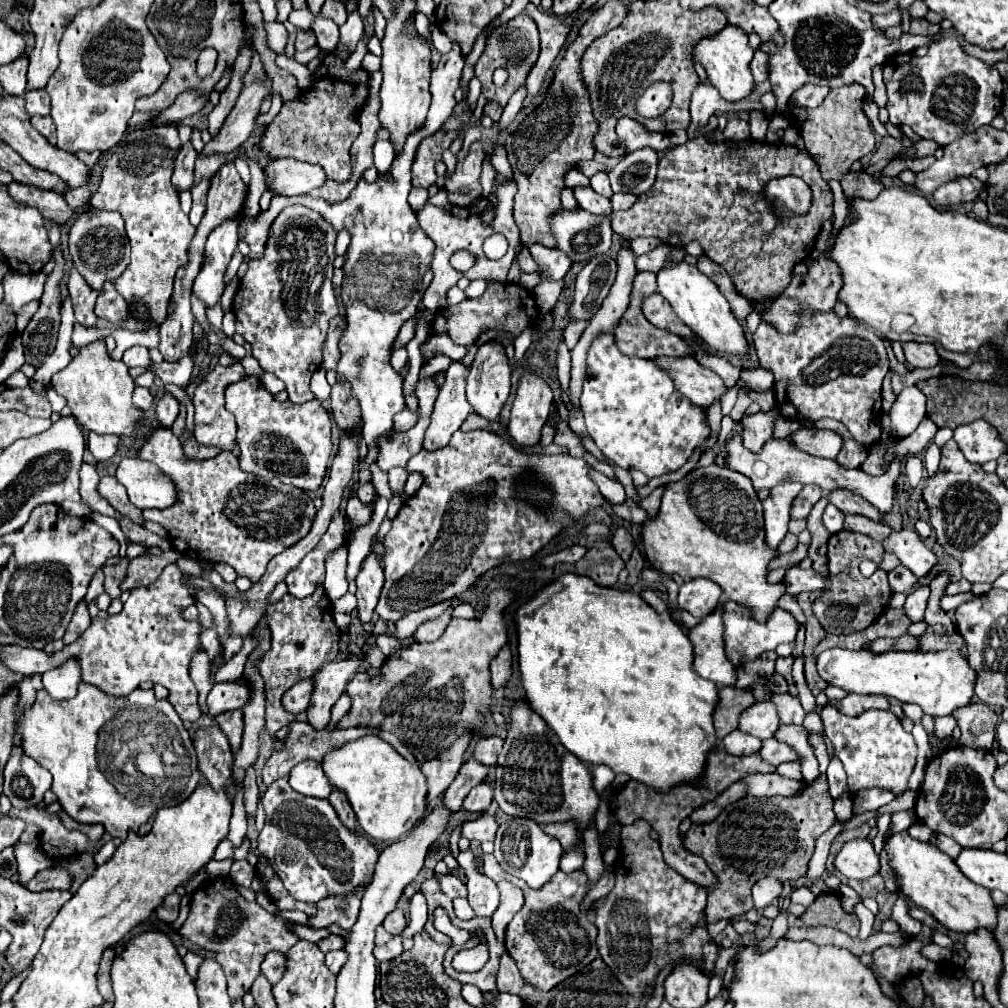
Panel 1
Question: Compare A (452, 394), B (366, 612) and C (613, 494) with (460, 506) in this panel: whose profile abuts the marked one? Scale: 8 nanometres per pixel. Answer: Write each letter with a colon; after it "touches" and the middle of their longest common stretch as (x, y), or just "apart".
A: touches (443, 446)
B: touches (381, 588)
C: touches (598, 488)

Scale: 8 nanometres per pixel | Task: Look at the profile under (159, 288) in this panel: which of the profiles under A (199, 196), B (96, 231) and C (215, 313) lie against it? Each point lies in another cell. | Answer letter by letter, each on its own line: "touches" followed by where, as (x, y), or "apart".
A: touches (191, 222)
B: touches (125, 231)
C: apart

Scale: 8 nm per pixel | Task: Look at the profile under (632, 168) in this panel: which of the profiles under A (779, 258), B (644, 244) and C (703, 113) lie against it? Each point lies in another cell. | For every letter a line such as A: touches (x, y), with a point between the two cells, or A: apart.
A: touches (654, 181)
B: apart
C: apart

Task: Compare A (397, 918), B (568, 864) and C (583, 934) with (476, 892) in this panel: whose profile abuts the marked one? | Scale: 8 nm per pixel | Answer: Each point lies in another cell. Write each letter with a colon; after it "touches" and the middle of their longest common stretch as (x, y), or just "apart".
A: apart
B: apart
C: touches (487, 876)

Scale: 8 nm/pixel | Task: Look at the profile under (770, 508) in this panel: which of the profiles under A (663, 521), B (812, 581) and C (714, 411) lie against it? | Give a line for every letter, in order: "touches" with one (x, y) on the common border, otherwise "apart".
A: touches (765, 530)
B: apart
C: apart

